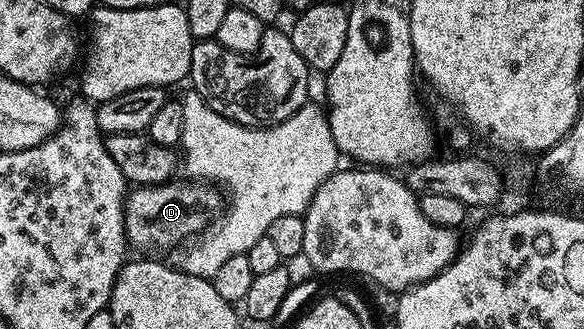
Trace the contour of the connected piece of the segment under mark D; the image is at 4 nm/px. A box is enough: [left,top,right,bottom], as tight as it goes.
[126,180,223,250]

